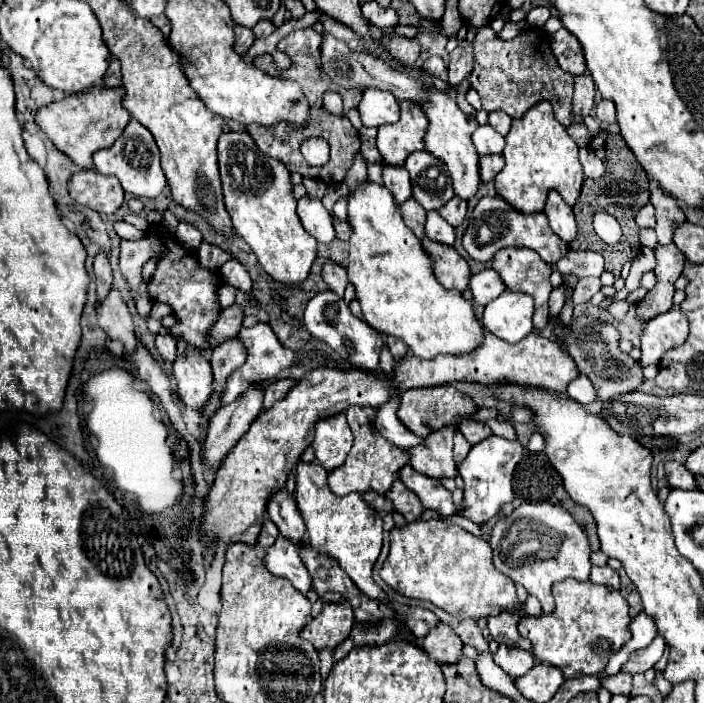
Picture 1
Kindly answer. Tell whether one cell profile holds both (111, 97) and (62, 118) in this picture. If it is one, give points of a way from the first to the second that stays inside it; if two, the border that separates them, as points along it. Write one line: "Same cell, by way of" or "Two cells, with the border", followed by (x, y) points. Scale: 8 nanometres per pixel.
Same cell, by way of (80, 117)

